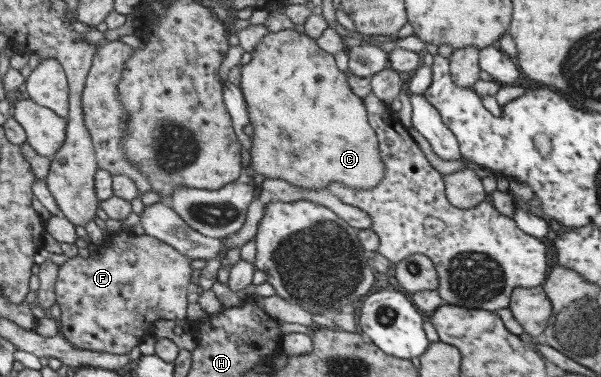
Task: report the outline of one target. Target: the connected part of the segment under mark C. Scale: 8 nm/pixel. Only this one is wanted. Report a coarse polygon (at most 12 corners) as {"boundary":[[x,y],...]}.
{"boundary":[[267,32],[240,65],[244,166],[372,188],[365,106],[332,55]]}

